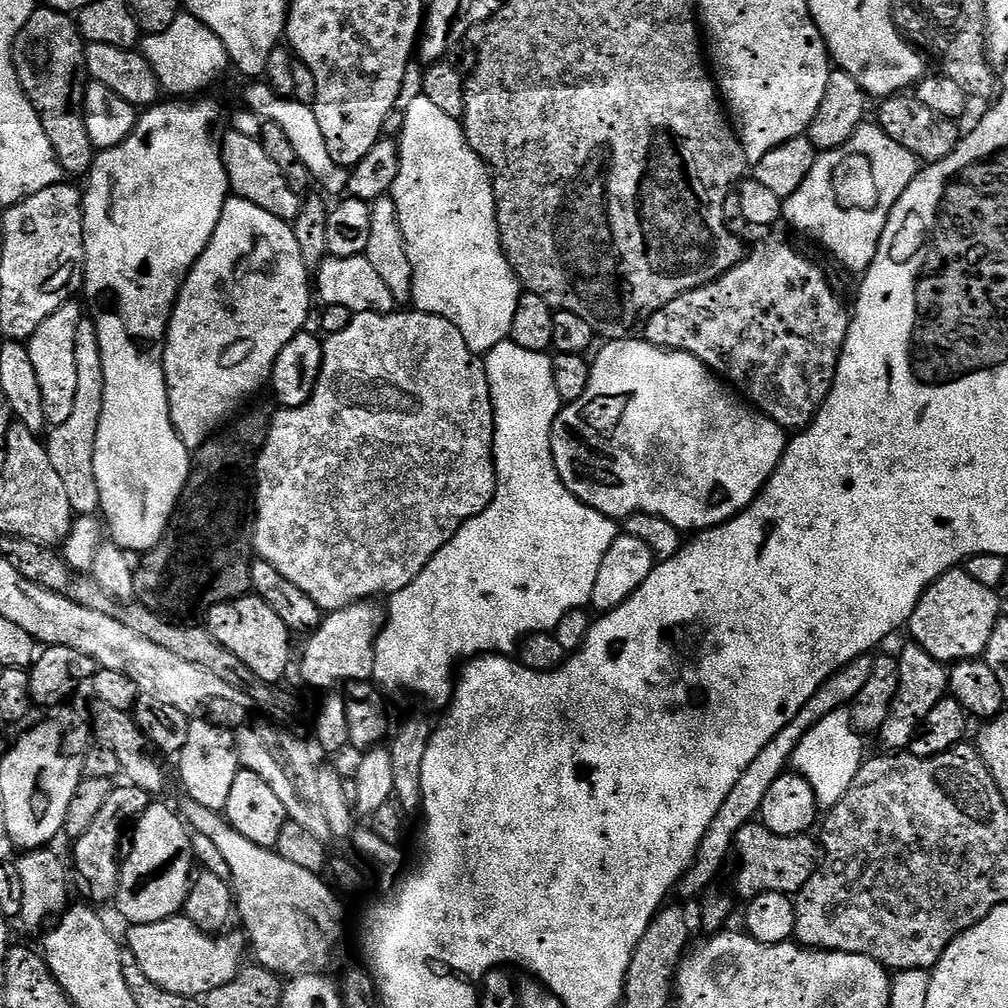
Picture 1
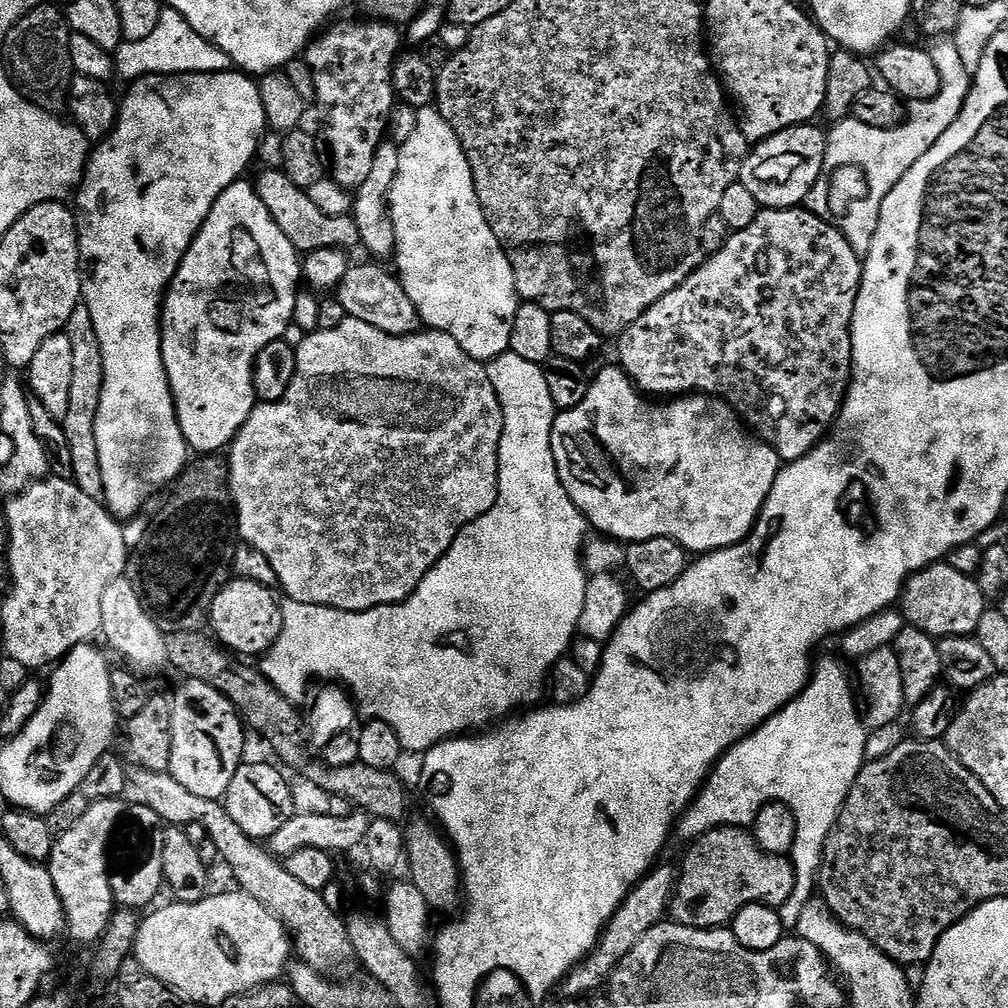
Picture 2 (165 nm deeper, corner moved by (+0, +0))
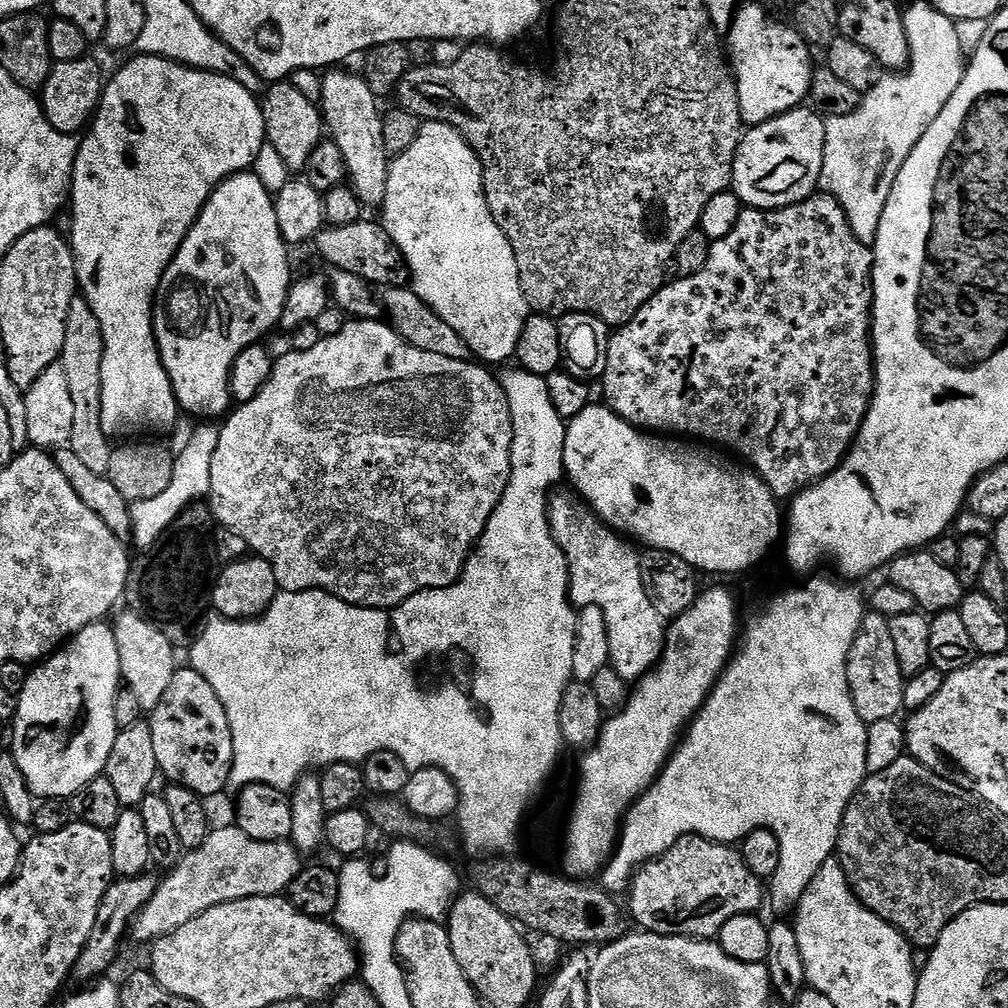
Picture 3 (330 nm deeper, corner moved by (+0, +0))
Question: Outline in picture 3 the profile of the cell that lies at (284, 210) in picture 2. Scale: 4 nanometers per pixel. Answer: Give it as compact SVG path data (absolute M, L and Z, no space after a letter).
M362 218L350 226L337 228L325 226L316 235L314 247L317 254L328 263L331 269L357 275L371 286L380 284L381 289L402 288L409 283L408 263L404 260L402 250L390 238L383 223L376 221L375 224L368 218Z

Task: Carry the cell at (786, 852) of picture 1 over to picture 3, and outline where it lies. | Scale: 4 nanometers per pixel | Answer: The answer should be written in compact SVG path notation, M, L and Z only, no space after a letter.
M683 836L633 875L626 899L631 919L635 923L637 920L643 931L712 940L719 937L730 918L747 912L756 914L763 904L765 907L766 884L746 866L733 845L716 844L701 836Z

